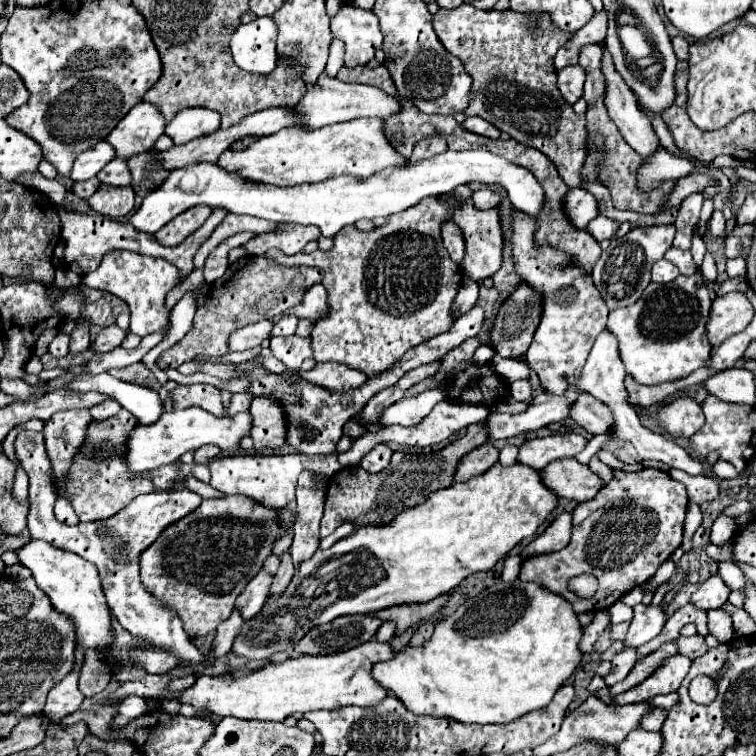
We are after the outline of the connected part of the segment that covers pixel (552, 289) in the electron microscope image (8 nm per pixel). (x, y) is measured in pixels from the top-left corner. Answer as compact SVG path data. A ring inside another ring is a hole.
M519 210L511 216L511 248L513 264L521 282L541 296L543 312L533 336L533 342L525 354L531 370L537 372L543 390L555 396L563 396L571 384L575 384L585 366L587 354L597 338L597 334L607 324L609 308L603 302L599 290L591 280L591 274L563 250L551 244L537 244L535 230L537 220Z

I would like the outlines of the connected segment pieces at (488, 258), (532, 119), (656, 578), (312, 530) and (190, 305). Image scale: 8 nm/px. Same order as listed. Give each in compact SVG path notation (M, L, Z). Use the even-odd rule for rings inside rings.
M463 202L463 206L459 206L459 210L455 214L455 224L461 226L461 230L465 234L465 246L467 246L461 268L475 282L493 276L501 266L501 248L503 248L503 236L501 236L497 208L483 212L483 210L473 208L473 202Z
M461 4L459 8L453 10L439 10L433 16L433 28L437 32L437 38L441 44L457 56L463 64L465 70L473 76L473 86L471 86L471 102L469 108L465 110L465 116L481 116L493 126L497 126L501 132L509 134L517 142L523 142L525 146L541 150L559 170L559 176L563 182L571 188L581 186L581 166L587 156L587 120L585 114L577 114L571 104L567 104L557 88L557 72L553 66L555 52L561 44L565 44L571 34L565 30L559 30L547 14L539 16L539 28L533 32L527 28L529 18L525 14L505 10L477 10L471 4Z
M671 559L666 560L659 566L657 572L652 576L645 584L641 586L643 593L651 586L653 593L655 594L658 587L669 580L669 578L675 573L676 566Z
M305 470L299 476L296 488L296 510L299 510L299 522L295 524L295 536L291 544L291 558L295 564L295 574L307 558L311 558L319 546L319 522L323 514L325 492L315 494L311 490L311 472Z
M187 292L173 308L171 312L171 328L167 332L167 336L155 346L149 350L147 356L143 356L143 362L147 364L147 368L151 368L151 372L155 374L158 382L161 385L166 384L169 379L162 369L155 364L155 360L159 358L161 352L169 350L173 344L177 344L185 334L187 330L191 328L191 322L193 322L193 316L195 316L195 310L197 310L197 300L195 300L197 292Z

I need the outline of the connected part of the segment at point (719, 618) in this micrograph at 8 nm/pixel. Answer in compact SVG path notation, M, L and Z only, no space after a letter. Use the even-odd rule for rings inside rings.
M709 610L707 618L709 618L710 634L716 637L721 644L733 640L733 636L735 636L733 624L731 624L731 618L723 610Z

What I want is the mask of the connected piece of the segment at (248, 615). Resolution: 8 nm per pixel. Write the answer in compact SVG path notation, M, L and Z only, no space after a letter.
M261 570L245 586L245 590L239 594L239 598L235 602L235 608L241 612L241 616L245 620L251 620L261 612L261 608L263 608L263 604L267 600L267 586L271 586L271 574Z

